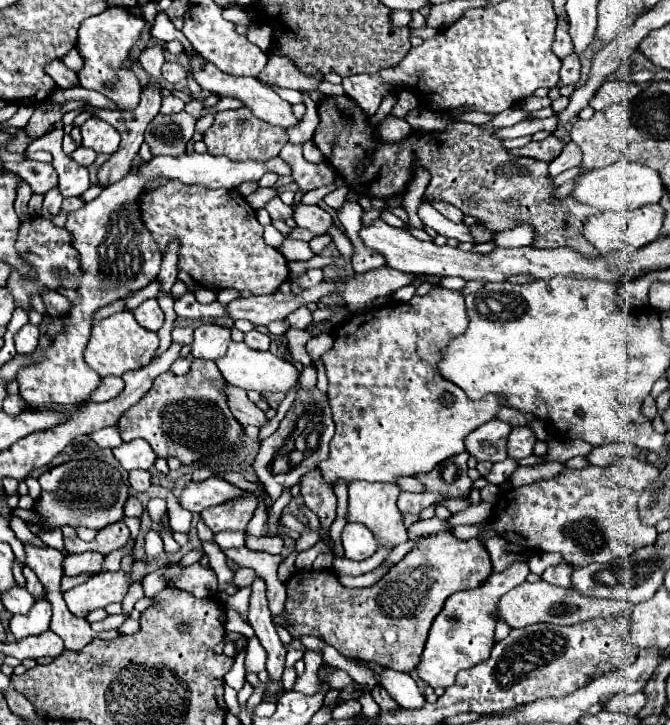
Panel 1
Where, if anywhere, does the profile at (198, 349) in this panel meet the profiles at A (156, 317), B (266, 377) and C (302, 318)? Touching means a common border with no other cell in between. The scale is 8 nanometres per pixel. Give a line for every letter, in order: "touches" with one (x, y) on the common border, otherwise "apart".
A: apart
B: touches (225, 351)
C: apart

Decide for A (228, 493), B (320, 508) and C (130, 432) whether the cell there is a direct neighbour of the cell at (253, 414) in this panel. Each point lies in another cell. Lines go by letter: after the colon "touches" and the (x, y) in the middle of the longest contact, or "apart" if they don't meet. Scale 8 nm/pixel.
A: apart
B: apart
C: touches (230, 408)

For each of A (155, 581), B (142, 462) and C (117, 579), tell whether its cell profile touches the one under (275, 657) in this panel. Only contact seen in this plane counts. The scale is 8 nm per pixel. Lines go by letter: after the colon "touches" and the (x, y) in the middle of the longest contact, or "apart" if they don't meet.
A: apart
B: apart
C: apart

